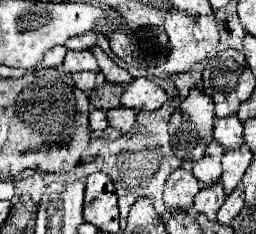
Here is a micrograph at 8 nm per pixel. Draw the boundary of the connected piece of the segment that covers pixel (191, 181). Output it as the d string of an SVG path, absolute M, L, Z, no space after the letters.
M177 168L169 174L167 182L165 182L165 206L173 212L173 210L187 210L189 206L193 206L193 198L195 194L201 190L197 178L193 176L193 172Z

